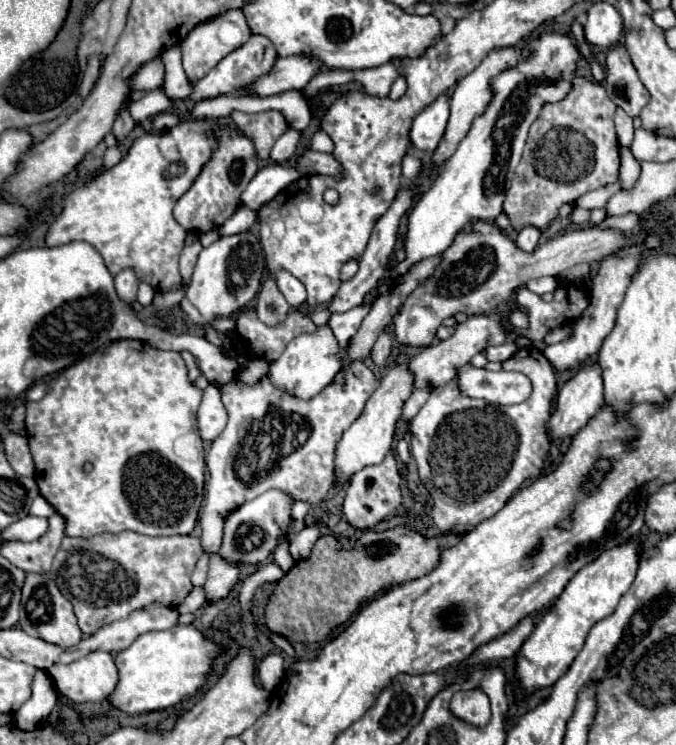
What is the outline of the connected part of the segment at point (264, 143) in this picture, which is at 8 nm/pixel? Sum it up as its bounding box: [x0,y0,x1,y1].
[231,111,289,161]

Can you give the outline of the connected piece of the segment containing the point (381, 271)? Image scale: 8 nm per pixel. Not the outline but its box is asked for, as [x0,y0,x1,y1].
[309,187,419,325]

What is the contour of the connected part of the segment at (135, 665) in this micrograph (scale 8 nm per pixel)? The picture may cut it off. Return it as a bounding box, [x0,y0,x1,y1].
[109,625,225,713]

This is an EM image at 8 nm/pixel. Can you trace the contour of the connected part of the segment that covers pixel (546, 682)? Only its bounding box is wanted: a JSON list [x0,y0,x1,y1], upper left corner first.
[517,541,639,691]

